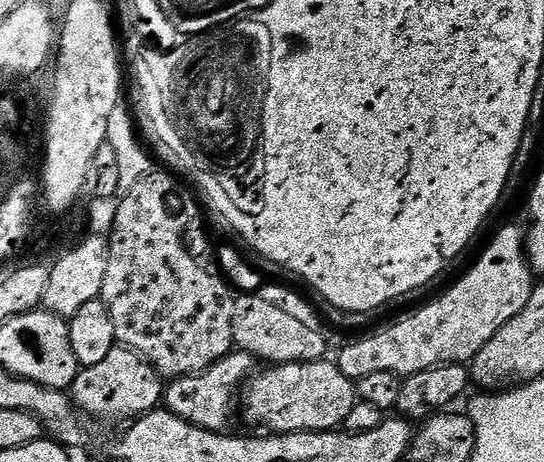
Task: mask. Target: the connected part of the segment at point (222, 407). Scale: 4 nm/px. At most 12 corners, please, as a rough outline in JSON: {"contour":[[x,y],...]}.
{"contour":[[233,351],[201,373],[175,378],[166,408],[212,433],[227,430],[254,372]]}

